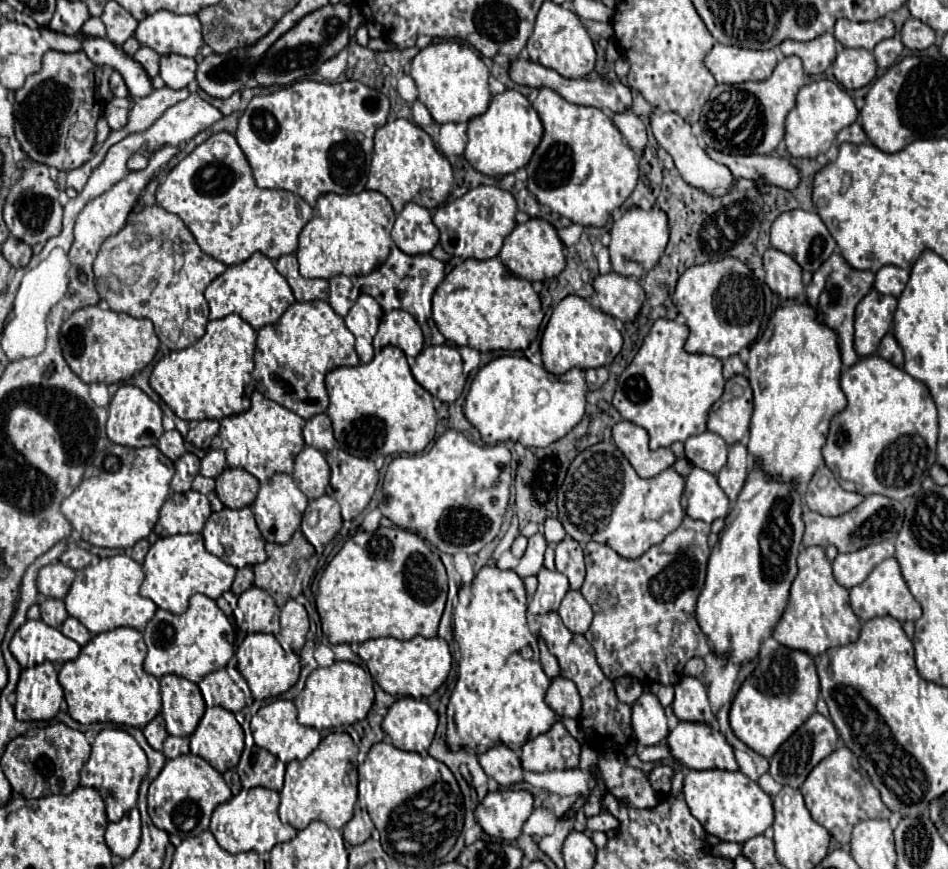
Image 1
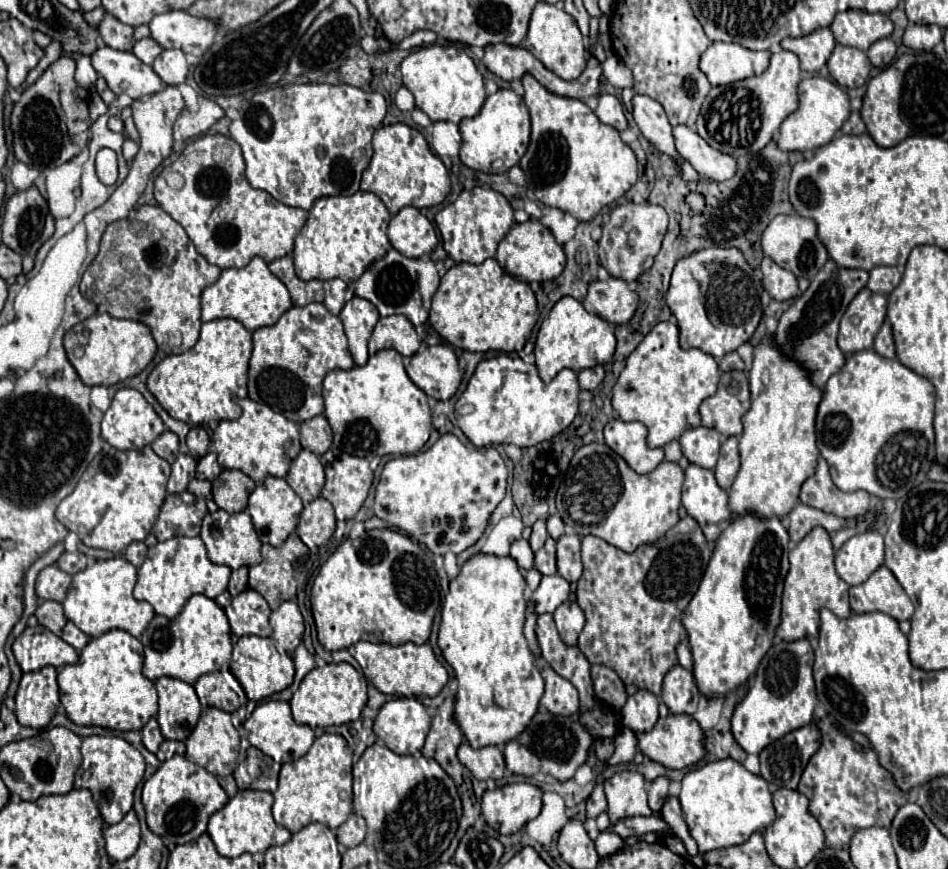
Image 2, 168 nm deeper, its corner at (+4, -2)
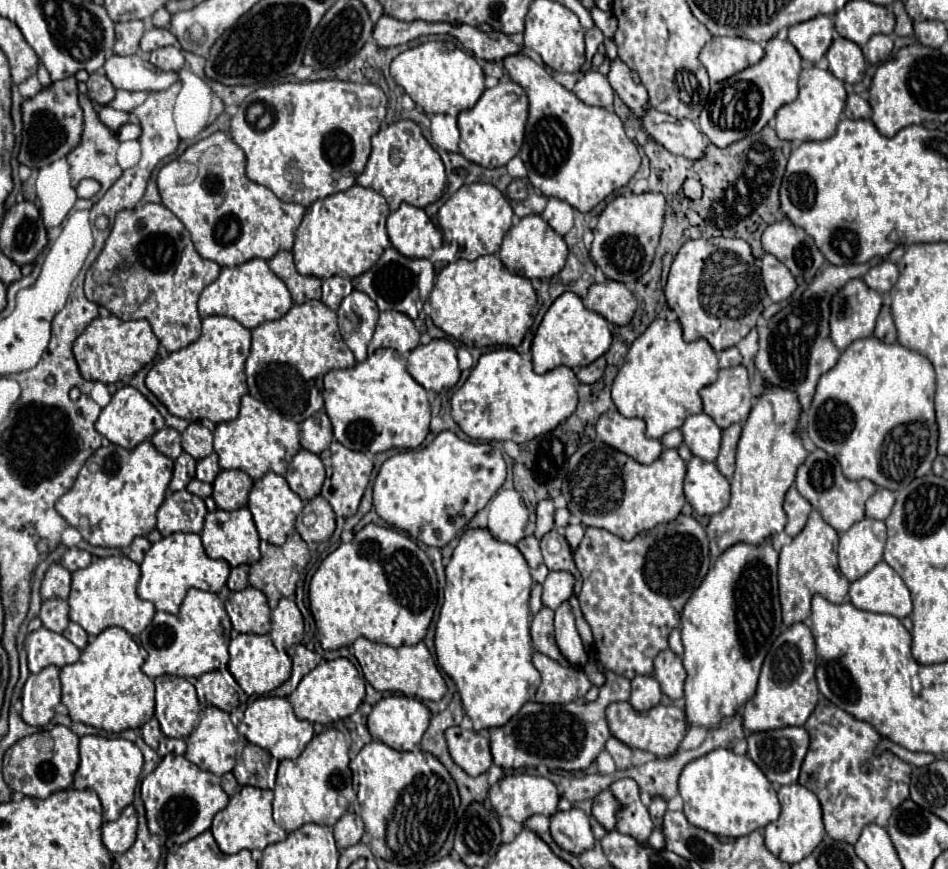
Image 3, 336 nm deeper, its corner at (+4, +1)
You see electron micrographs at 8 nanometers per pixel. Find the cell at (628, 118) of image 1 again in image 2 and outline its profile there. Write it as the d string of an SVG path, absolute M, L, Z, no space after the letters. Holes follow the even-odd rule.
M601 91L601 93L595 95L595 99L597 99L595 115L597 115L603 123L607 123L607 125L611 125L611 127L615 127L615 129L619 129L619 131L627 129L627 119L625 119L623 105L621 105L621 101L619 101L615 95Z

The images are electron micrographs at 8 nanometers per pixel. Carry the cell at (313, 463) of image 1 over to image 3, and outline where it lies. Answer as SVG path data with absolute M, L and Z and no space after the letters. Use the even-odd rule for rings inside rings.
M301 448L295 454L295 458L289 462L285 478L291 490L305 502L315 498L321 492L325 480L325 468L317 454Z

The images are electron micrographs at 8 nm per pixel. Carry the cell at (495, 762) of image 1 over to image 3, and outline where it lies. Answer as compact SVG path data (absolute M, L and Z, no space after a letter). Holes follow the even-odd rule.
M455 726L445 732L445 738L447 738L451 758L469 776L485 774L491 768L493 756L489 754L487 732L473 732L473 730L463 730L463 728Z

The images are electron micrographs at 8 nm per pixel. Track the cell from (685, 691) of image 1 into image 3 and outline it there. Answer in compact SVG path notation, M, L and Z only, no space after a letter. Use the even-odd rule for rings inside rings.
M669 648L663 650L655 658L655 678L659 670L659 686L663 694L667 694L671 700L683 698L683 682L685 682L685 668L677 654L673 654Z

